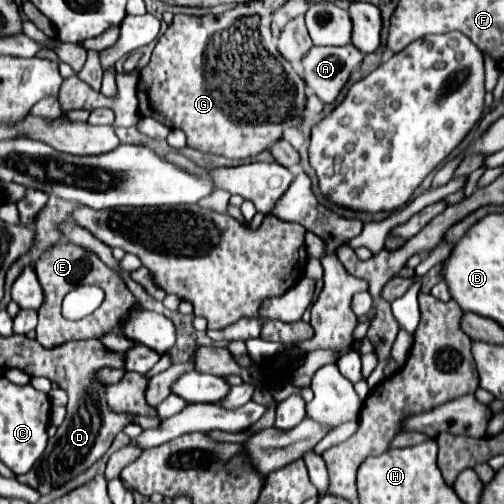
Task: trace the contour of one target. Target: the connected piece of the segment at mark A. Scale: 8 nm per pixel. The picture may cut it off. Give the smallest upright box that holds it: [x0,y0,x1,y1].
[303,44,363,104]

